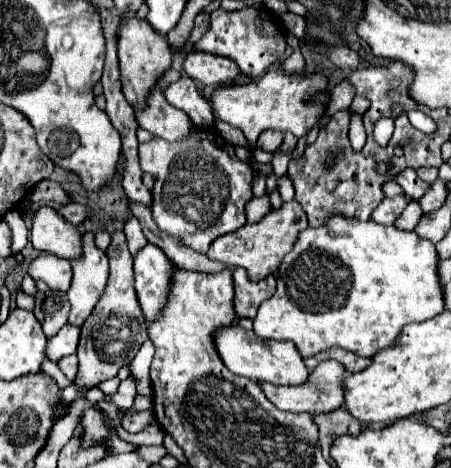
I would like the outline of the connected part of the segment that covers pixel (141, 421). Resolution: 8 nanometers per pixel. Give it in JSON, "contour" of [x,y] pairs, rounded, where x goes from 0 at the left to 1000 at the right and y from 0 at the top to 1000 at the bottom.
{"contour":[[[284,878],[279,891],[271,895],[271,912],[284,921],[284,925],[306,925],[315,921],[324,908],[333,908],[341,900],[341,887],[337,878]]]}

